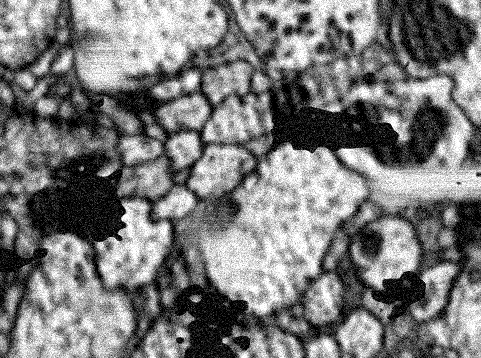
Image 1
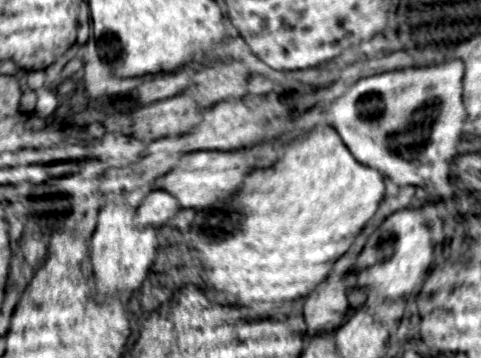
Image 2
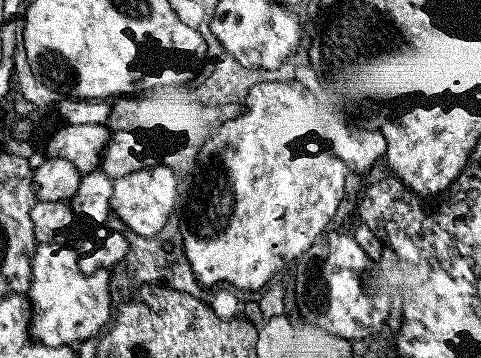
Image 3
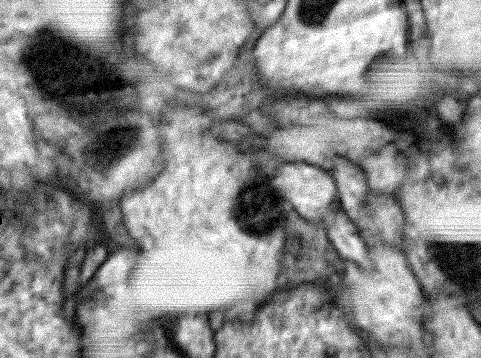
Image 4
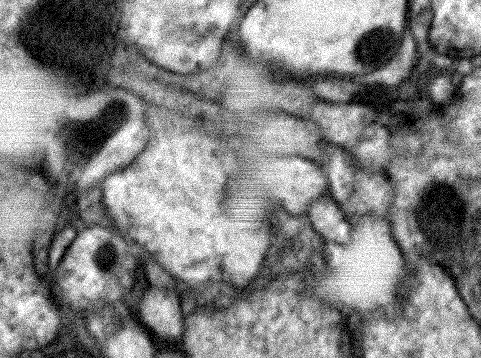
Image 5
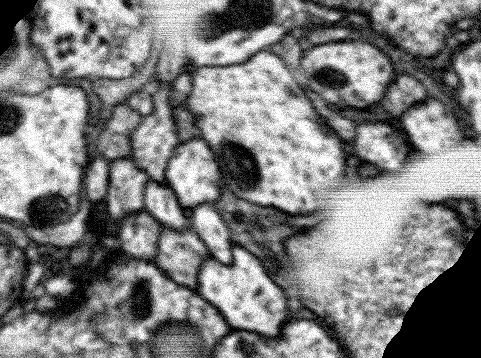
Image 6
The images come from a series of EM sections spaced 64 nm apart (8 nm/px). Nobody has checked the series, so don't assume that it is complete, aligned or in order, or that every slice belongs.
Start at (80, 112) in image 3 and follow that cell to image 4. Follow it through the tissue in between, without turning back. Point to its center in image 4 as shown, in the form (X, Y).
(348, 110)

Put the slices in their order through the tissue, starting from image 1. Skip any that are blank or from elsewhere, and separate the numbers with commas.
1, 2, 6, 5, 4, 3

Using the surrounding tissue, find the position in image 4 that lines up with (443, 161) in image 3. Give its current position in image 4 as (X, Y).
(4, 167)

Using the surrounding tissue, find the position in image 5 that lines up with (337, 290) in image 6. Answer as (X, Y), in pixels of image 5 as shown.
(310, 344)

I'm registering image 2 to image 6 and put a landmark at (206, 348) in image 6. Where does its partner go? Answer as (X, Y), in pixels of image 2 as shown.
(59, 230)

